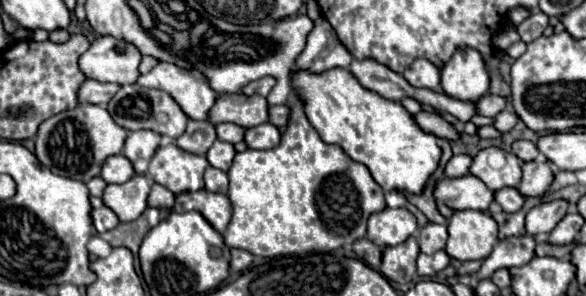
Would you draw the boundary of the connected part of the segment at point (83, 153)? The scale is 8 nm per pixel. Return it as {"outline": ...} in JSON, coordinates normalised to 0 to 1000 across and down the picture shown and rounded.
{"outline":[[[133,351],[123,372],[102,378],[75,405],[61,446],[61,534],[89,588],[150,615],[171,595],[171,568],[184,527],[198,527],[212,507],[212,473],[218,446],[205,432],[184,372],[167,351]]]}

